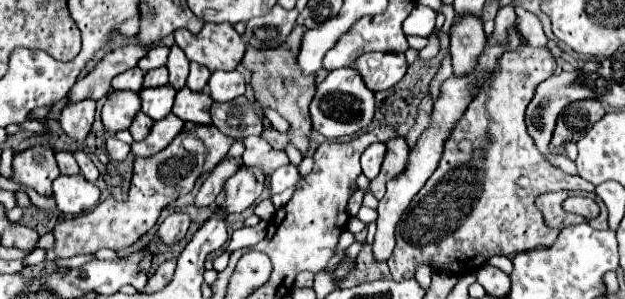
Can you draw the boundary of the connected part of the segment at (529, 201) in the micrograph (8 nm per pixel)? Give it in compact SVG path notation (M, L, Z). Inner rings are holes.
M518 45L516 51L508 51L500 57L500 63L496 67L496 73L492 73L480 93L472 99L468 105L464 117L458 121L456 129L452 131L450 141L446 141L446 149L442 155L442 161L438 169L432 173L432 177L426 181L426 185L416 193L408 209L404 211L404 217L400 217L396 225L396 247L394 253L388 259L388 267L392 273L392 279L402 281L414 277L416 265L440 265L452 271L454 275L460 273L474 273L478 265L482 265L486 259L494 255L506 255L514 257L516 253L530 251L536 247L548 247L556 241L558 229L548 229L540 209L536 207L536 197L540 193L548 191L594 191L596 187L578 177L568 175L544 161L540 151L536 149L532 137L526 131L524 113L534 97L536 85L540 81L548 79L556 69L556 59L548 53L546 47L530 47L530 45Z

